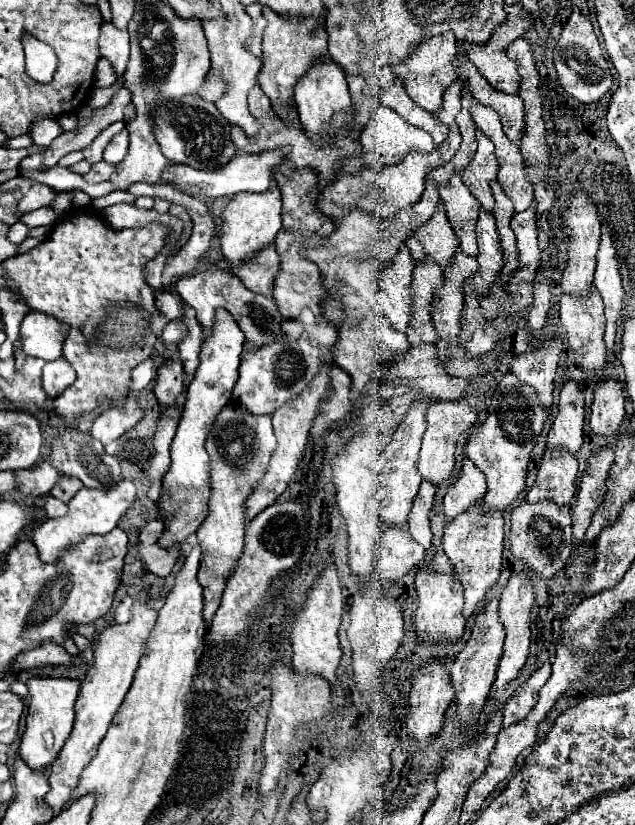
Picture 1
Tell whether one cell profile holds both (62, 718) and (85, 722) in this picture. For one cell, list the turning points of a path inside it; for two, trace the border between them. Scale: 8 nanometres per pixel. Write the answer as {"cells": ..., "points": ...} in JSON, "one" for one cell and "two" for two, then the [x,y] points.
{"cells":"two","points":[[48,772],[72,731],[75,720],[75,703],[78,699],[79,687],[81,686],[80,682]]}

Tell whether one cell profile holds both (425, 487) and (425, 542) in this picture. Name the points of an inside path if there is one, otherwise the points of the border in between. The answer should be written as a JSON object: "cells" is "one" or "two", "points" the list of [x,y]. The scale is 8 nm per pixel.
{"cells":"one","points":[[420,514]]}

